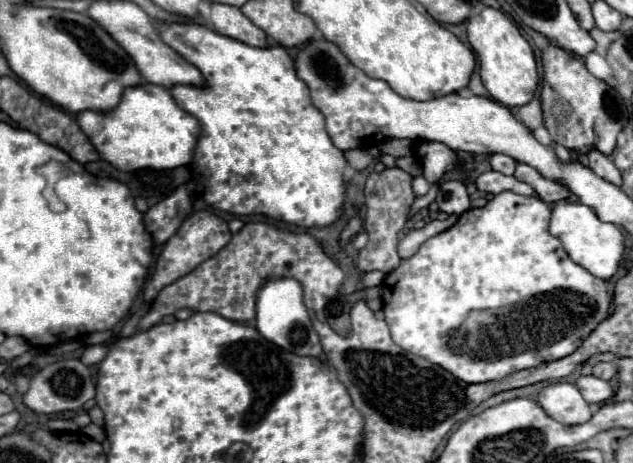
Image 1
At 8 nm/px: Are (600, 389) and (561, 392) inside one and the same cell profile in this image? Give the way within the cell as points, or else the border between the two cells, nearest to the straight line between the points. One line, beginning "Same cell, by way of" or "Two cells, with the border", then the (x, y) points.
Two cells, with the border (574, 382), (581, 395), (583, 395), (583, 399), (593, 406)

